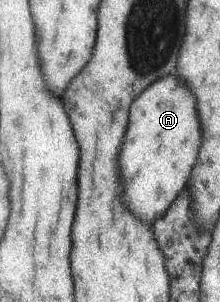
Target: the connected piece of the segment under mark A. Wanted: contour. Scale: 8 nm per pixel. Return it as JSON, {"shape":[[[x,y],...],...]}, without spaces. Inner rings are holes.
{"shape":[[[174,76],[160,78],[134,102],[134,110],[130,110],[130,134],[126,134],[122,158],[118,158],[122,186],[126,186],[122,200],[130,206],[130,212],[138,214],[142,222],[156,222],[189,184],[198,148],[200,126],[194,96]]]}

